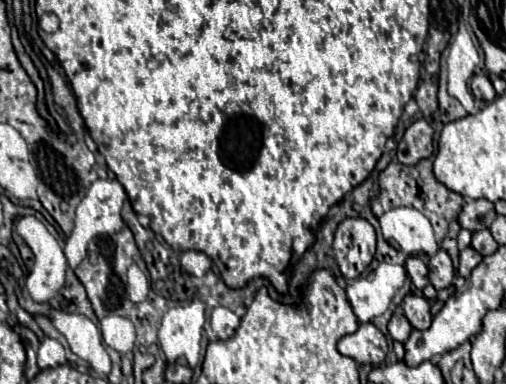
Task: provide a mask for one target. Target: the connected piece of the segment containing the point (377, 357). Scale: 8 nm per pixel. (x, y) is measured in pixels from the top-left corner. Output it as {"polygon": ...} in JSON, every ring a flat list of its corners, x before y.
{"polygon":[[360,324,354,334,346,334,338,342,338,352,354,358,360,364,380,364,386,358,386,336,374,324]]}

